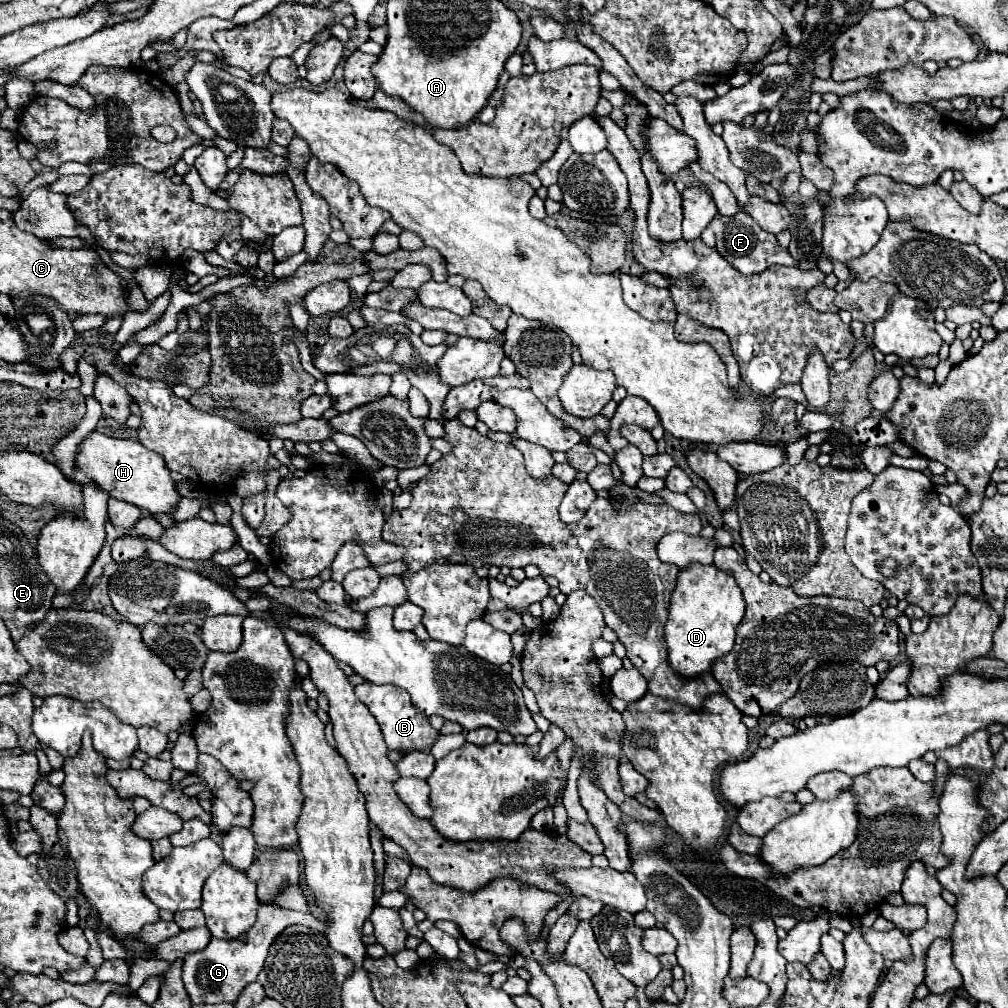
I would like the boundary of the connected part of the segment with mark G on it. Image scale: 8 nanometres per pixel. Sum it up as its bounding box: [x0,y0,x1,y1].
[183,906,327,1004]

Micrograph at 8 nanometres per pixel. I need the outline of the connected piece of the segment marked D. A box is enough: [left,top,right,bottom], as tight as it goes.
[665,562,745,678]

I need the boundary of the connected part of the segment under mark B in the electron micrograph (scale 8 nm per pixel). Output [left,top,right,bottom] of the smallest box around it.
[355,682,439,750]

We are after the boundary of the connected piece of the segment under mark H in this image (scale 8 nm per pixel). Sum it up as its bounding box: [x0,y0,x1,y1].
[77,432,181,514]

